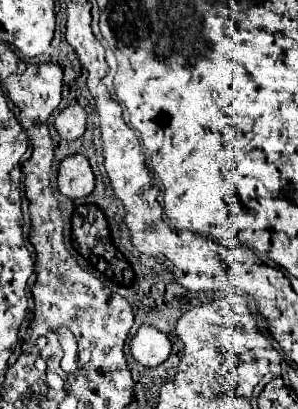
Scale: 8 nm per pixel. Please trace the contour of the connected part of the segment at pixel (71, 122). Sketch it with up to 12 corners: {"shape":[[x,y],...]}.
{"shape":[[70,105],[54,121],[60,139],[74,141],[86,129],[86,111]]}

